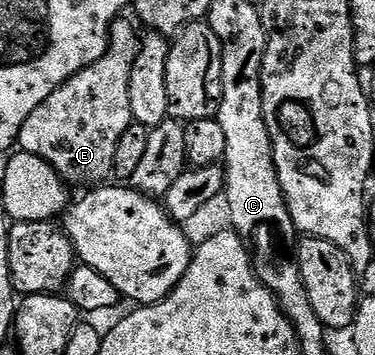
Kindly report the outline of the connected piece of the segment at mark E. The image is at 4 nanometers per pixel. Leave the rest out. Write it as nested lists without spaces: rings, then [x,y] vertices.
[[[118,18],[109,27],[109,45],[103,58],[63,82],[63,86],[59,86],[59,90],[55,90],[55,94],[38,106],[27,122],[23,122],[20,151],[43,158],[43,162],[51,165],[66,185],[104,185],[113,174],[119,138],[133,125],[131,66],[135,66],[142,37],[137,36],[138,25],[132,19],[125,19]]]

